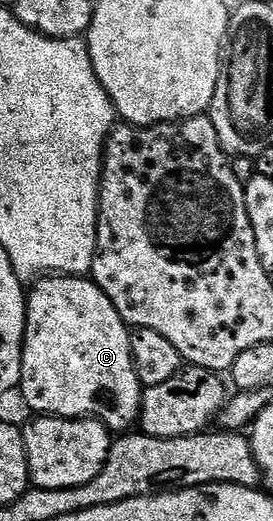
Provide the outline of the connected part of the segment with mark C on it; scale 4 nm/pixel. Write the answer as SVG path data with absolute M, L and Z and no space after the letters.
M46 275L40 278L32 288L28 290L25 306L25 346L23 347L23 359L21 360L21 384L19 386L19 394L21 393L22 399L34 409L32 412L37 415L92 417L101 421L110 431L132 430L138 424L141 415L143 386L137 374L137 369L133 365L131 343L129 342L130 326L125 324L125 320L121 318L119 311L111 303L111 299L107 299L105 292L85 275Z

